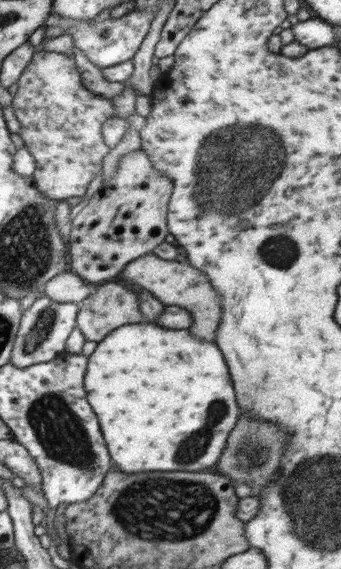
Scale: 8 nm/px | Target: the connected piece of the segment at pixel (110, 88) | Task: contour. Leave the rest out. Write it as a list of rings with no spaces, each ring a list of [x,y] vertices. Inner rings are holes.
[[[73,47],[72,56],[74,57],[74,62],[77,64],[77,70],[81,74],[81,80],[83,80],[83,86],[89,92],[93,94],[99,94],[99,96],[104,96],[106,99],[121,93],[123,89],[123,84],[119,82],[107,82],[102,76],[102,69],[94,64],[91,64],[83,54],[76,47]]]

